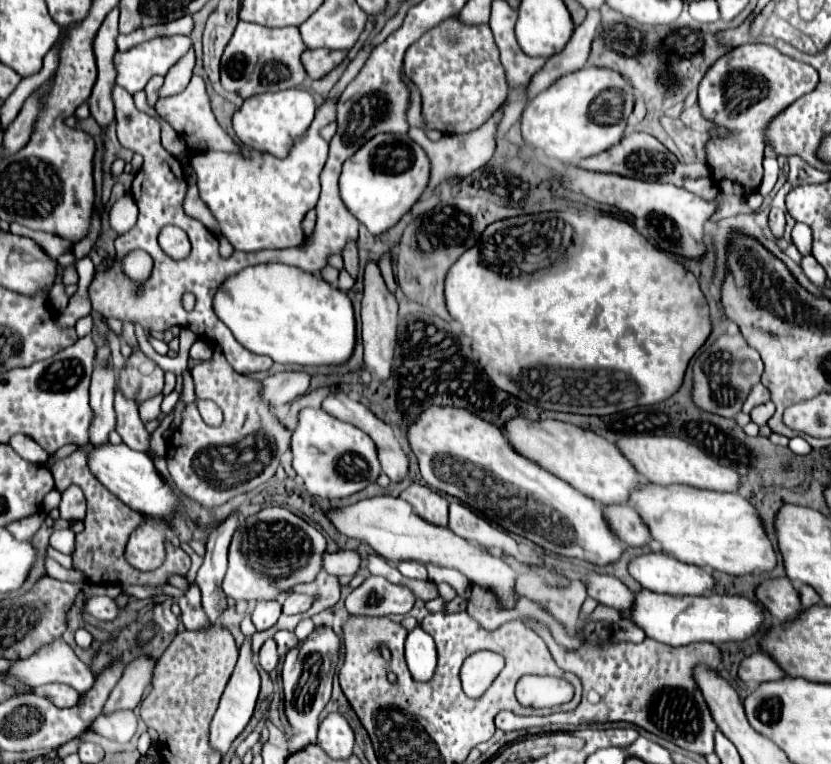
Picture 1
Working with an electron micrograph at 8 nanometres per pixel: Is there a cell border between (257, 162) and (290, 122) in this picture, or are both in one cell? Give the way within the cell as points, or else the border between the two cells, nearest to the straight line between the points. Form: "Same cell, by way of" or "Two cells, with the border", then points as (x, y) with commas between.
Two cells, with the border (254, 152), (270, 153), (278, 158), (286, 156), (289, 152), (290, 144), (298, 136), (304, 134), (311, 126), (318, 103)

